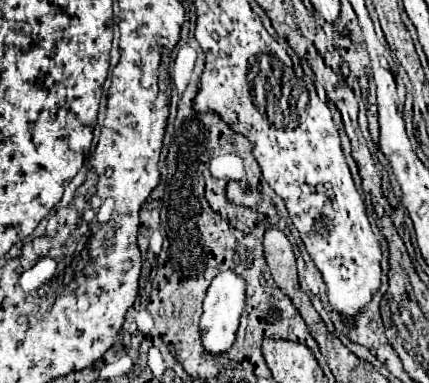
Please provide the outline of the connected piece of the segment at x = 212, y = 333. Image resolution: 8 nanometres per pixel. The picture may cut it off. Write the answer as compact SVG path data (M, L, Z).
M232 270L220 272L212 280L212 284L206 292L206 298L204 298L204 312L200 318L200 340L202 340L202 346L206 352L218 356L232 348L232 344L236 340L240 316L244 310L244 292L246 292L246 282L240 276L236 276Z

